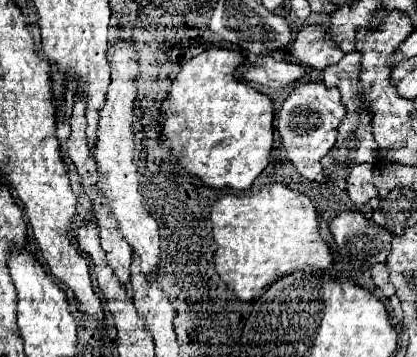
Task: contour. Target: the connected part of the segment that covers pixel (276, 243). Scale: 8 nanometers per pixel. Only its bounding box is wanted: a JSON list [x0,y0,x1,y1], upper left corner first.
[211,183,333,301]

